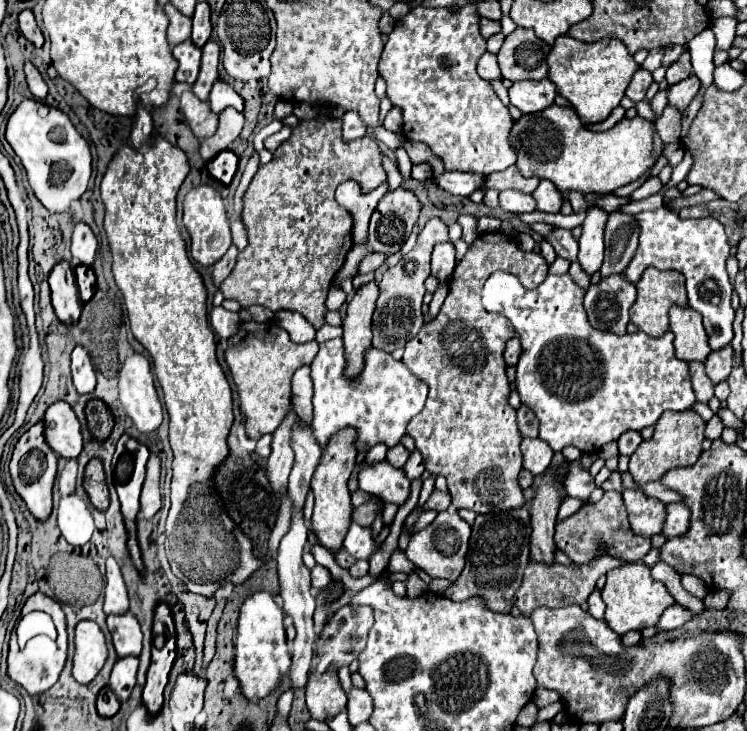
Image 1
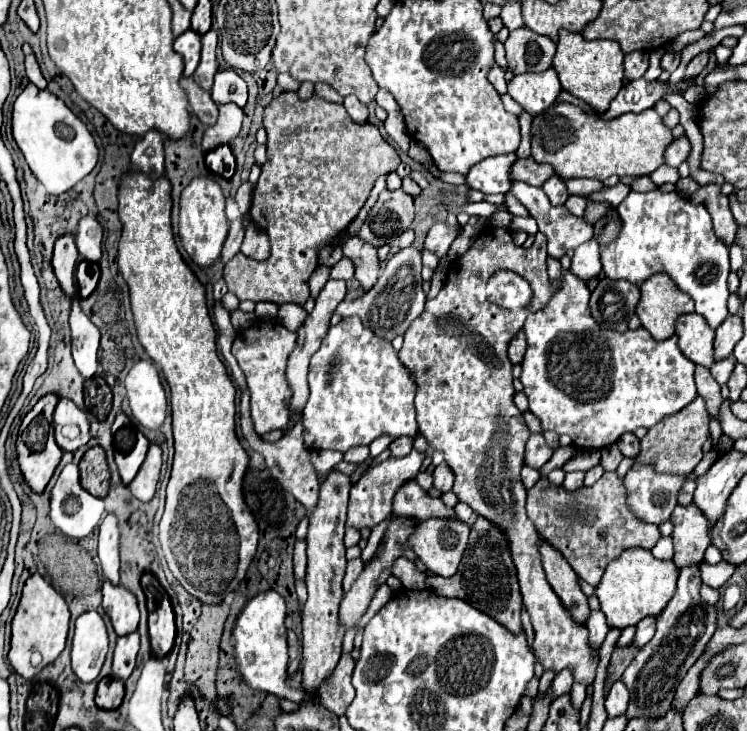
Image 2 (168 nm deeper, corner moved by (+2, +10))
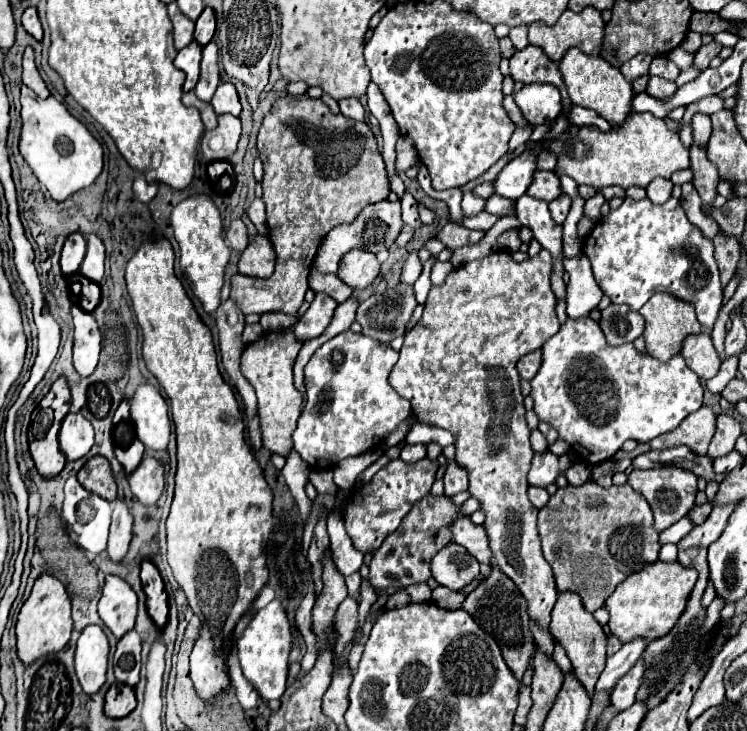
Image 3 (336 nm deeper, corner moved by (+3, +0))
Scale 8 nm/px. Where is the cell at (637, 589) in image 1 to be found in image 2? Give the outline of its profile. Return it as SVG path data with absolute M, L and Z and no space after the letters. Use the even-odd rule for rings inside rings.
M630 548L618 560L606 566L606 572L596 588L596 596L610 626L622 630L638 624L646 616L658 616L666 608L666 602L670 602L674 596L676 580L678 568L672 560L658 560L650 550Z

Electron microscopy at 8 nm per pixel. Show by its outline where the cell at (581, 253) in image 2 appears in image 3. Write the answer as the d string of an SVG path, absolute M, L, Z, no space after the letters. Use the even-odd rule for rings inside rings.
M577 254L575 258L563 262L565 270L569 272L567 284L567 316L581 318L587 316L593 308L597 308L603 292L593 276L591 262L585 254Z

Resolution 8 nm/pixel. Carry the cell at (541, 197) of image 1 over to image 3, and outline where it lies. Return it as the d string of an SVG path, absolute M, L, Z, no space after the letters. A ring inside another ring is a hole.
M561 194L559 198L551 200L549 202L549 210L551 210L551 216L557 224L563 224L565 218L567 218L567 212L569 212L569 206L571 206L571 198L567 194Z

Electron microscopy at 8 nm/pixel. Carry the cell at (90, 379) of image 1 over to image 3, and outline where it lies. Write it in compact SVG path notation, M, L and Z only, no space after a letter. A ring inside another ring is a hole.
M79 306L71 308L73 326L75 326L75 342L73 342L73 366L79 376L87 378L93 374L99 352L101 352L101 332L95 318L81 310Z

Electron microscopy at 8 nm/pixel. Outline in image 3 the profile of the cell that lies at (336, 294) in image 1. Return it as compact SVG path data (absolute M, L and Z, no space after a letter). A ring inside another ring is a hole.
M317 292L309 310L299 318L299 322L293 328L297 340L309 342L309 340L321 336L325 332L325 328L331 324L335 308L337 308L337 302L331 296Z

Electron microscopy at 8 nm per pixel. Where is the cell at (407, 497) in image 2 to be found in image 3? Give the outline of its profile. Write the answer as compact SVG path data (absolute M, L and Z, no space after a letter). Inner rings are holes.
M457 516L449 524L449 532L453 540L469 550L473 558L477 558L481 564L491 564L491 552L487 546L487 536L481 526L475 526L467 516Z

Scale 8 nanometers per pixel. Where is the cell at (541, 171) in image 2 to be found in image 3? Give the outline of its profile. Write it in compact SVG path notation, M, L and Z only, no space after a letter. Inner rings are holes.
M537 170L533 174L533 180L527 188L527 194L533 196L533 198L539 198L539 200L545 200L545 202L551 202L555 200L559 194L561 194L561 184L559 184L559 178L555 172L543 172L543 170Z

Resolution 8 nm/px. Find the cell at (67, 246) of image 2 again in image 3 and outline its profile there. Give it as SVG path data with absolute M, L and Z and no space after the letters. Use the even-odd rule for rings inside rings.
M71 234L65 240L63 250L61 250L61 260L59 260L61 272L65 276L79 270L79 264L83 262L83 256L85 256L85 248L87 248L87 244L85 244L85 238L81 234Z

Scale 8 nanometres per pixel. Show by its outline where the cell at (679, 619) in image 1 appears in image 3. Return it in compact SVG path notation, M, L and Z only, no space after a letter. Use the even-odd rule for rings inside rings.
M633 638L631 642L623 644L623 648L619 652L615 652L613 656L607 658L607 666L603 670L603 674L599 676L597 680L597 686L595 690L603 690L603 688L613 688L621 676L625 676L633 666L635 662L639 660L639 656L643 654L647 646L647 640L643 638Z

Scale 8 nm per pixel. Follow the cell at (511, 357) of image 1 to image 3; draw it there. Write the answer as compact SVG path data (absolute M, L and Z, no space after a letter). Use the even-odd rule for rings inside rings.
M541 350L529 352L525 354L519 362L517 362L517 372L523 380L531 380L537 374L537 368L541 366Z

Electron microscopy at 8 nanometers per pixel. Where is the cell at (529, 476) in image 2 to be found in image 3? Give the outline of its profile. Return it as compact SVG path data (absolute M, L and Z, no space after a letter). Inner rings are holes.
M529 486L529 488L527 488L527 494L529 494L529 500L531 500L531 504L533 504L535 508L545 506L545 502L547 502L547 498L549 498L549 494L547 494L545 488L535 488L535 486Z

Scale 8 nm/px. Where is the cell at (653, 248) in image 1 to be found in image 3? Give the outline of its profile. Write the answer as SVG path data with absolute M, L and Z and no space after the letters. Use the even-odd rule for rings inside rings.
M625 198L617 210L611 210L609 216L601 218L583 244L585 256L591 260L593 276L601 290L611 298L613 304L629 304L633 310L639 310L653 292L669 292L681 300L687 300L695 306L697 320L703 328L711 330L719 310L723 306L723 288L719 278L719 268L713 258L713 240L703 236L703 232L691 224L685 216L679 200L669 198L663 206L655 206L649 198L631 200Z

